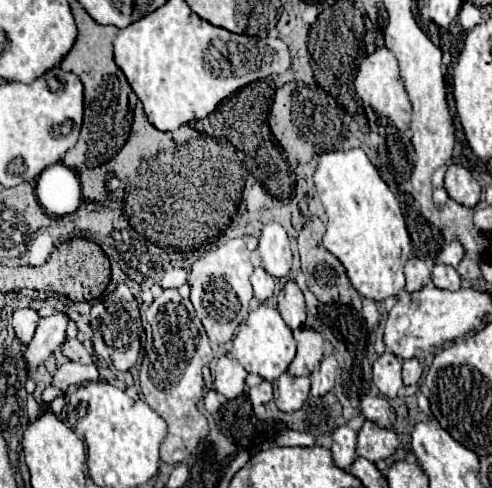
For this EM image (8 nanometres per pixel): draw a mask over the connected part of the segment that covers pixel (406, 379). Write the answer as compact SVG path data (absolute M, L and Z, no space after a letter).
M408 358L402 362L402 382L404 386L414 386L422 376L422 366L416 358Z

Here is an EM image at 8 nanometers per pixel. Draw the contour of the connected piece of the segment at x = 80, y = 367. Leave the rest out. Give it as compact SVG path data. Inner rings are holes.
M66 362L52 376L52 386L66 392L66 388L72 384L86 384L92 380L98 380L98 368L94 364Z

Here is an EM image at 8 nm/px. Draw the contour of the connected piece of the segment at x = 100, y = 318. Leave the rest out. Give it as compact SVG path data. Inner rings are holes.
M120 284L110 296L104 300L94 300L92 310L90 310L90 326L92 326L92 342L94 342L94 352L114 364L116 370L128 372L130 368L136 366L138 356L140 356L140 334L144 332L140 324L140 314L138 314L138 302L128 290L126 284Z

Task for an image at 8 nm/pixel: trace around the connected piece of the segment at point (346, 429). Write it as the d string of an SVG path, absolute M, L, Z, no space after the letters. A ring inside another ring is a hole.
M340 426L332 434L332 460L334 466L342 470L350 470L352 462L356 460L356 432L350 426Z

